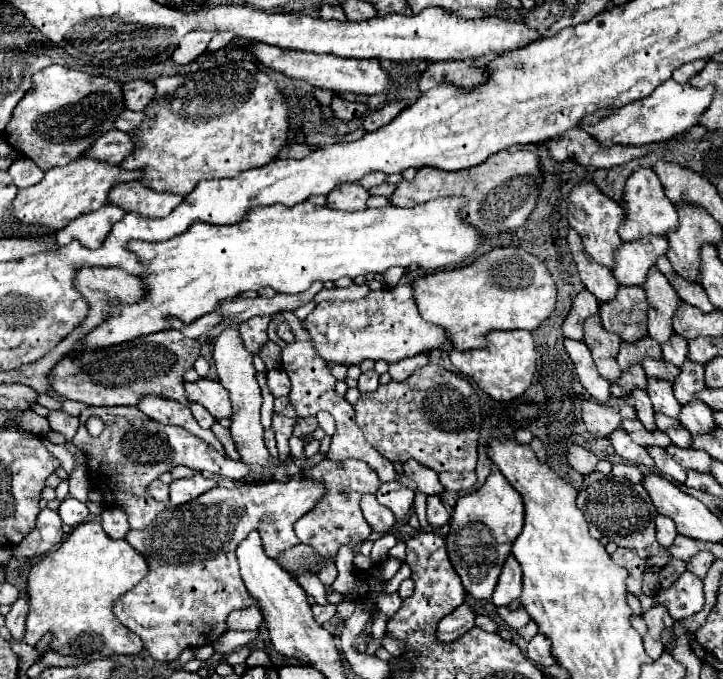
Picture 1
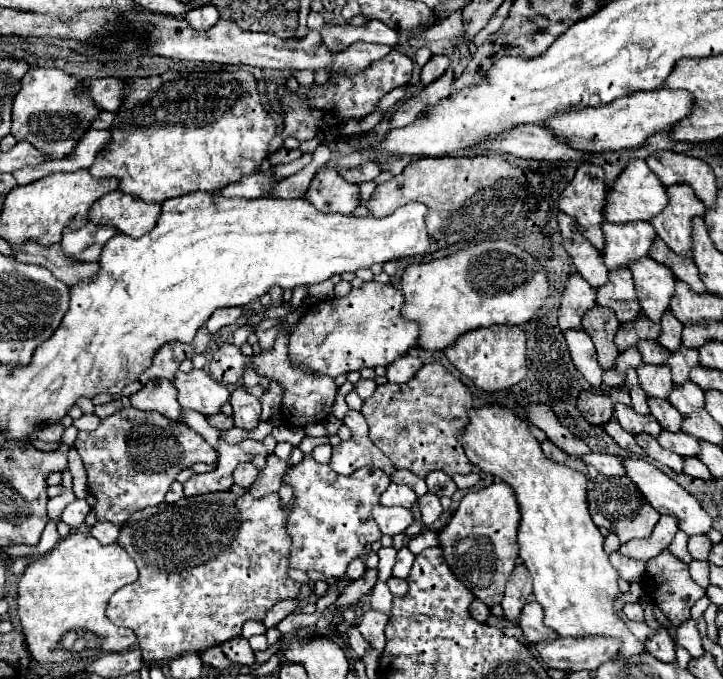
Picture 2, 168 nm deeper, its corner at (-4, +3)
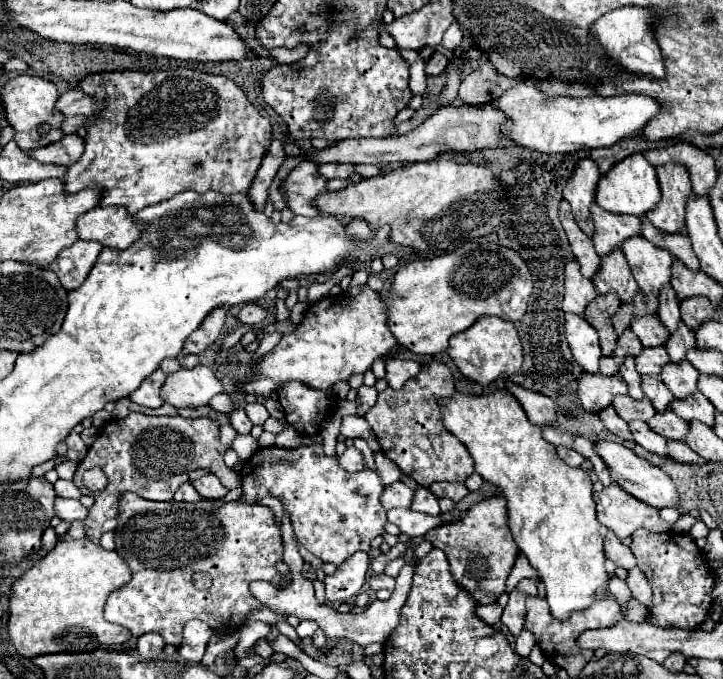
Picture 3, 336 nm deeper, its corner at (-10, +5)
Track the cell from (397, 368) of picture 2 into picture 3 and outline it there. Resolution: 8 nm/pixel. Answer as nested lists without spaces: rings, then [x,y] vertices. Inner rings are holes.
[[[387,359],[387,383],[393,389],[401,389],[403,383],[411,377],[415,377],[421,371],[421,365],[417,361],[409,359]]]

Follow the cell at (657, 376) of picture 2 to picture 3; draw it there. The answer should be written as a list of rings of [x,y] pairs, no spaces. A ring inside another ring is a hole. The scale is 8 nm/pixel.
[[[665,347],[663,349],[643,349],[639,359],[635,359],[637,363],[637,371],[641,375],[653,375],[653,377],[659,377],[663,367],[669,363],[671,359],[667,357],[667,351]]]

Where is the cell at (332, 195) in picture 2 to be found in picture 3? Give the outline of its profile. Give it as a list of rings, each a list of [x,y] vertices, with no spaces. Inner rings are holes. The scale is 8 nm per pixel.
[[[301,161],[285,179],[287,203],[293,213],[305,217],[321,215],[315,199],[319,193],[327,193],[327,179],[321,177],[319,165],[313,161]]]

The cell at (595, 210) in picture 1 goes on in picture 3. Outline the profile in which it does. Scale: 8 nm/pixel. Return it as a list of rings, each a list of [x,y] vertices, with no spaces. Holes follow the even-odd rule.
[[[585,157],[579,161],[575,173],[569,177],[565,189],[563,189],[563,199],[571,205],[571,211],[575,215],[577,225],[591,237],[595,233],[595,225],[591,221],[591,205],[595,203],[595,193],[597,193],[597,183],[601,179],[599,167],[591,157]]]

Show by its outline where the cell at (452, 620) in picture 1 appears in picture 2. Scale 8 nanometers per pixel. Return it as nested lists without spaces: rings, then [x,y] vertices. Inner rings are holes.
[[[475,599],[475,601],[471,603],[471,615],[473,615],[473,619],[477,619],[479,623],[485,623],[487,617],[491,615],[491,609],[489,609],[485,603],[481,603],[479,599]]]

